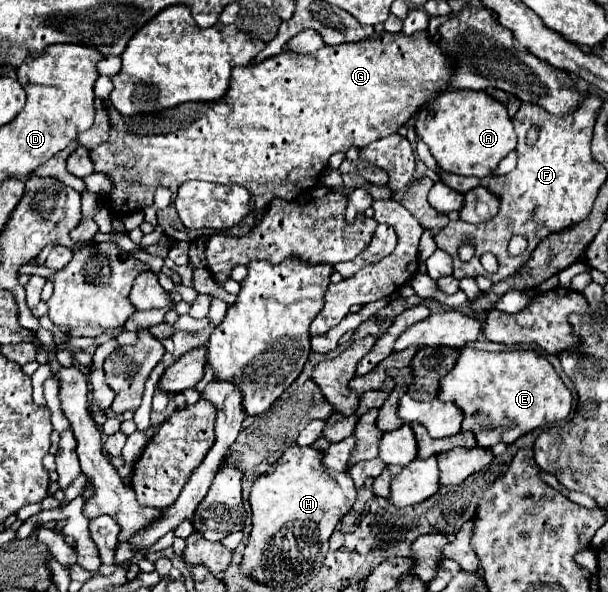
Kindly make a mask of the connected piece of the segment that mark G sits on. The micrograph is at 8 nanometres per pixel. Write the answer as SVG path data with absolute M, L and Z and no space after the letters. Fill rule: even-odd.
M381 32L359 44L323 46L317 54L281 52L261 64L235 70L231 90L223 102L187 102L179 108L159 112L149 120L141 116L123 118L111 108L109 140L89 154L95 162L95 172L105 172L115 184L109 194L111 210L143 210L153 204L153 194L159 186L177 192L187 180L241 184L256 201L256 209L244 218L241 227L237 226L236 236L242 237L253 228L256 215L277 197L277 192L291 194L287 200L295 200L297 192L303 194L299 182L311 180L313 188L327 168L331 154L347 152L353 146L361 150L373 140L395 134L429 98L449 90L453 74L451 56L443 52L439 42L431 40L429 32L415 32L411 36Z

